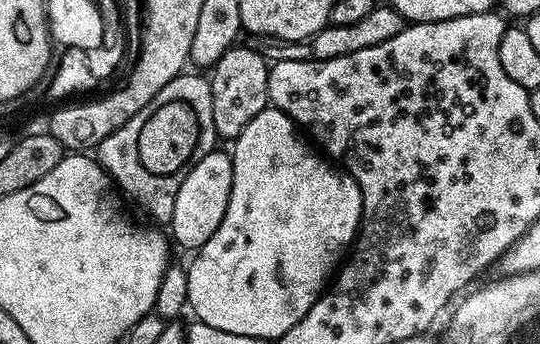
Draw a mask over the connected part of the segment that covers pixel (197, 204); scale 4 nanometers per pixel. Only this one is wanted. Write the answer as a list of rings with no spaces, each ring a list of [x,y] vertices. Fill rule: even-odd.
[[[214,151],[206,155],[194,166],[194,171],[182,179],[182,187],[178,187],[178,195],[174,199],[174,215],[170,222],[170,237],[184,249],[195,251],[201,249],[218,231],[218,223],[222,223],[222,215],[226,215],[226,207],[230,203],[230,191],[234,171],[232,170],[232,158],[227,152]],[[176,240],[176,241],[175,241]]]

